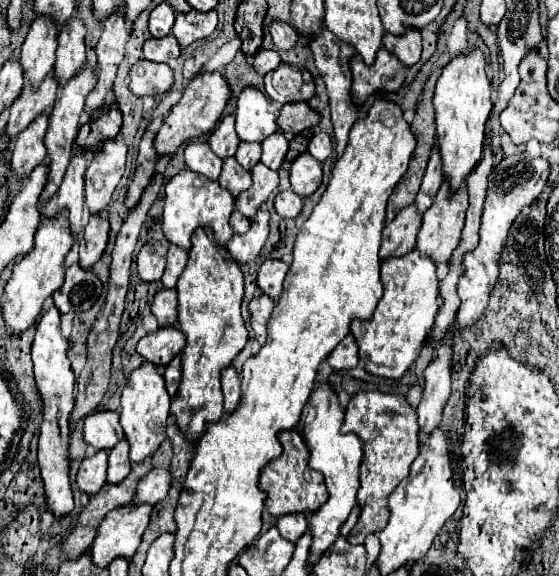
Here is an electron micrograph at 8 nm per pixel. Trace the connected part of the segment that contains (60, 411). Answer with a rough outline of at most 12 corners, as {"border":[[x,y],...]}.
{"border":[[52,306],[36,324],[42,396],[38,462],[46,508],[74,510],[70,426],[74,374]]}

